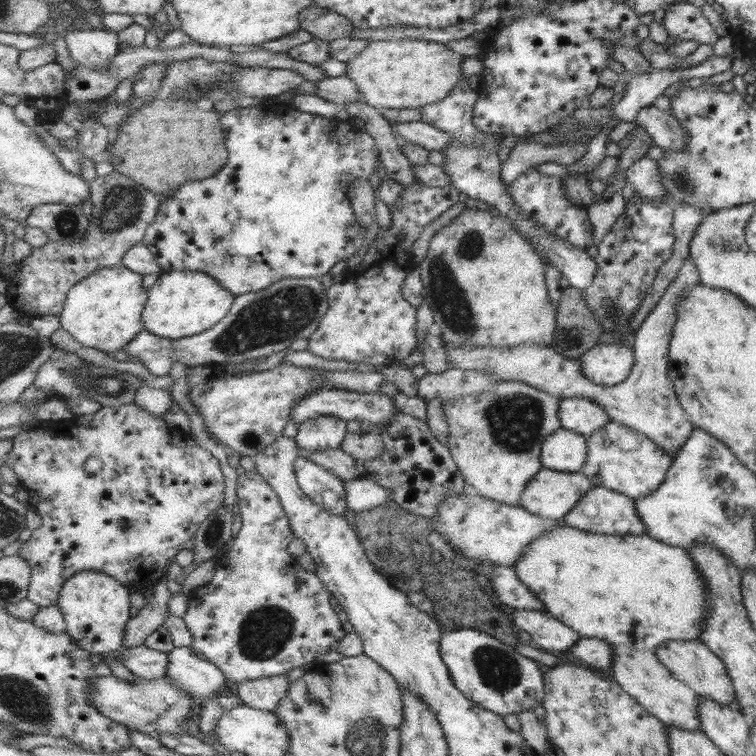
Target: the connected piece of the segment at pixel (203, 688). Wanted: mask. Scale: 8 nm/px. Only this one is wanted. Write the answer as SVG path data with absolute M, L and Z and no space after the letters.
M175 647L169 652L169 659L171 664L167 668L167 675L202 702L217 695L219 688L227 684L223 669L198 652L193 653L191 648Z

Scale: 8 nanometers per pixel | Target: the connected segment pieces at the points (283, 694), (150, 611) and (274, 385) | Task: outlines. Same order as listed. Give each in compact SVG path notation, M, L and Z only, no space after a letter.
M285 674L246 680L237 684L237 694L243 699L243 704L251 708L275 711L287 698L291 684L291 678Z
M161 580L155 584L153 595L147 599L147 604L138 611L137 616L127 622L127 633L123 646L133 648L144 644L147 638L165 624L171 616L169 600L173 591L167 586L167 581Z
M281 363L263 372L228 376L225 380L211 380L211 382L196 385L191 390L190 398L205 419L208 431L225 446L227 451L240 454L240 456L248 456L253 460L267 446L283 436L283 430L289 424L289 420L292 420L293 408L297 402L303 401L313 392L317 393L324 389L334 388L331 387L328 378L324 378L322 374L317 374L316 368L303 368L295 366L295 364Z

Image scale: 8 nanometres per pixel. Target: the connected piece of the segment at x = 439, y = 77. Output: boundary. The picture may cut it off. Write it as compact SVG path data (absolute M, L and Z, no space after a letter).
M427 38L378 40L371 42L359 56L347 62L347 72L363 93L363 99L367 104L378 110L383 108L421 108L427 104L435 104L443 98L447 98L450 92L456 88L461 80L461 63L465 56L453 52L445 43L427 40Z

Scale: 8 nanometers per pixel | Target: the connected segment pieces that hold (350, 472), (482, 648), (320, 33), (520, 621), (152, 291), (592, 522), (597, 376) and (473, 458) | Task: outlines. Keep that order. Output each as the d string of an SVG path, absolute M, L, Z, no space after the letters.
M299 446L299 454L311 459L311 461L315 461L317 464L323 465L332 473L342 477L344 481L359 479L357 459L342 448L329 448L327 450L309 452L309 450L303 450Z
M471 628L457 632L445 631L441 640L441 652L455 685L483 708L500 715L515 714L535 708L545 698L544 667L519 654L514 645L491 634Z
M318 4L304 9L300 15L301 28L311 32L317 39L331 41L351 37L356 26L353 22L337 12L323 9Z
M519 610L513 612L516 627L531 632L531 638L547 651L566 654L581 640L581 635L549 612Z
M201 271L163 272L148 288L148 301L143 312L145 330L161 337L179 339L201 334L221 322L235 304L237 296L223 287L215 277Z
M595 487L579 500L579 504L564 518L567 525L595 534L607 534L607 536L633 535L639 536L645 532L643 520L635 511L635 499L623 493L614 492L613 489Z
M597 342L589 353L577 361L588 380L600 386L613 387L630 376L634 366L634 350L625 343Z
M507 381L481 397L443 402L450 429L448 447L470 488L494 502L521 507L528 484L544 467L543 443L562 428L559 406L564 399L529 384Z

